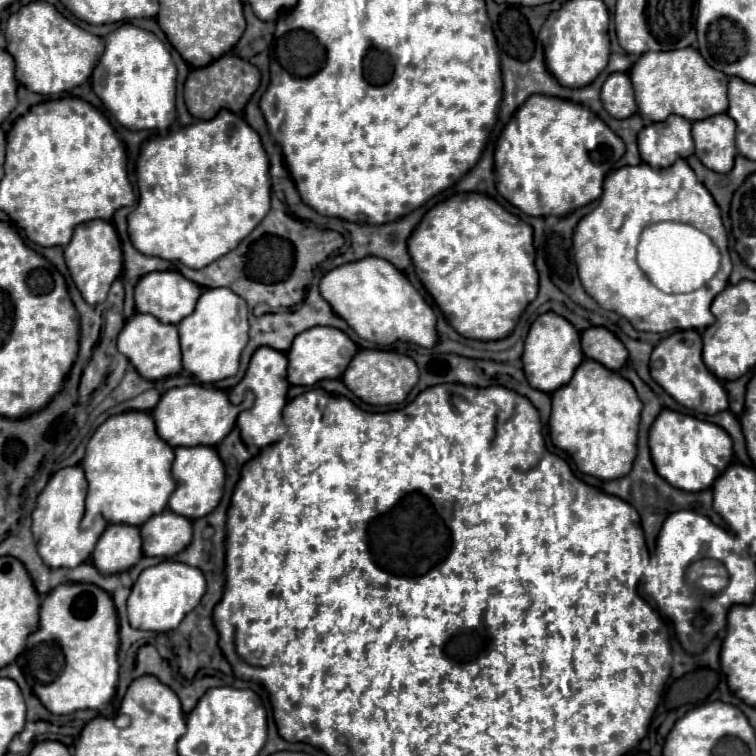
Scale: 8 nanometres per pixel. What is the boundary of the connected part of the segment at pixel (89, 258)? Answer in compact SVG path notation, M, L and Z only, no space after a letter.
M91 220L75 228L71 242L65 248L65 262L71 272L75 286L79 288L81 296L89 304L99 304L107 298L107 292L117 276L123 272L123 254L121 242L111 222L107 220Z

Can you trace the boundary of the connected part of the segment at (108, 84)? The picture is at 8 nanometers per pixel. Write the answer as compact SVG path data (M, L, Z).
M123 24L105 36L105 52L93 70L93 90L121 126L129 130L167 128L175 120L175 78L177 70L163 42L149 30L137 28L133 24Z

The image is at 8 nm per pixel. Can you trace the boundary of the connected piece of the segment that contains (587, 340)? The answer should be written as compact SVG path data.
M591 326L581 332L581 346L587 358L601 362L609 370L619 370L627 362L623 342L603 326Z

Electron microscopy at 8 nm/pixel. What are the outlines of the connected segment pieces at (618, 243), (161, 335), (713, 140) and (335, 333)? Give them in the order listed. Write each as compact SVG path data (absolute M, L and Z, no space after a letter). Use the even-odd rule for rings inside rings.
M677 158L673 166L667 168L651 168L649 164L637 164L637 166L623 166L615 172L611 172L603 182L603 196L593 212L583 216L573 232L573 254L577 264L577 274L581 278L581 284L585 292L597 300L599 306L605 310L613 310L619 316L627 318L633 328L643 332L669 332L669 330L703 330L713 324L711 314L711 302L713 298L727 286L727 278L731 272L731 260L727 252L727 232L721 222L721 208L709 194L709 190L697 180L695 172L687 164L685 158ZM661 220L673 220L673 222L689 222L691 226L697 226L699 230L705 230L713 242L717 242L719 250L723 252L723 266L719 274L713 280L713 288L699 288L689 294L663 294L659 288L655 288L647 276L641 272L641 268L635 262L635 248L639 242L639 234L645 226Z
M133 314L119 332L117 348L131 360L137 372L147 380L161 380L181 370L181 346L177 326L157 322L157 318L153 318L151 314Z
M725 112L693 122L697 158L713 172L729 172L737 154L735 122Z
M315 326L305 332L301 332L293 346L287 352L289 358L289 382L295 386L313 386L319 380L325 378L341 378L351 358L357 354L355 342L341 330L331 326Z

